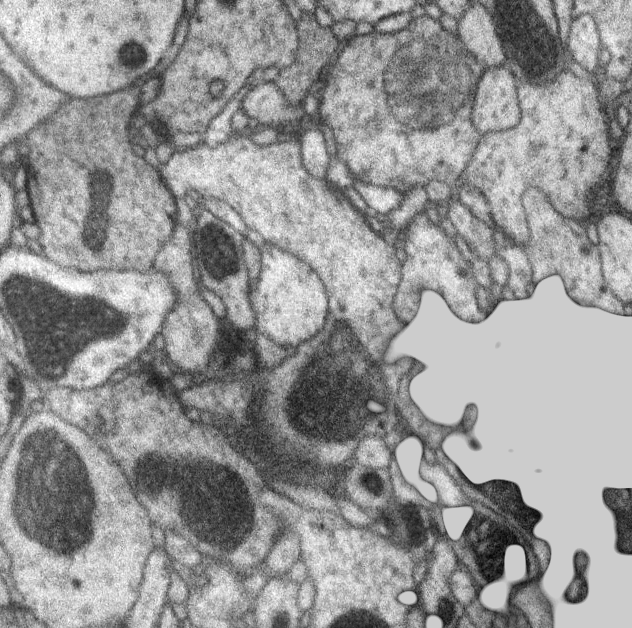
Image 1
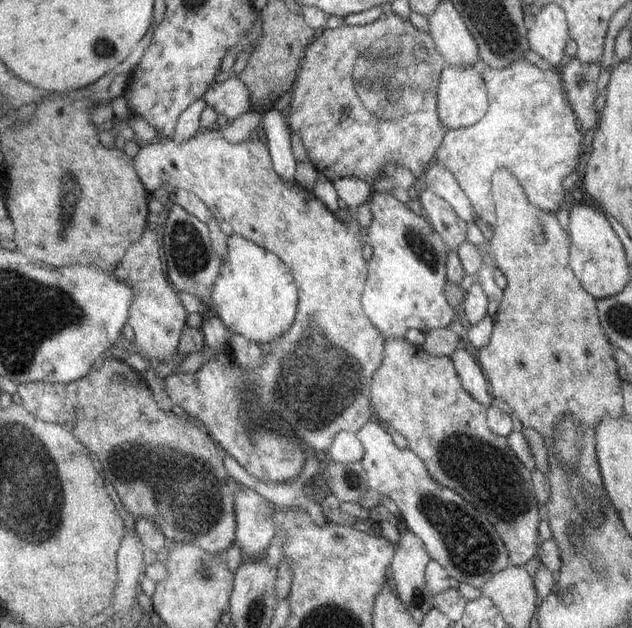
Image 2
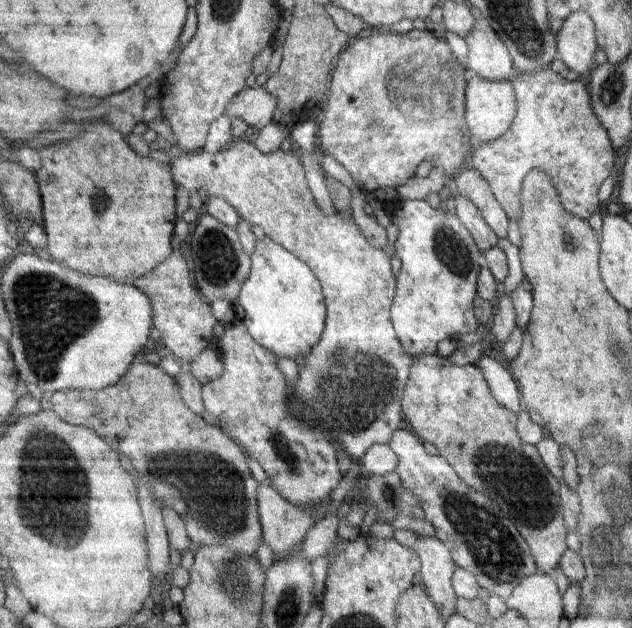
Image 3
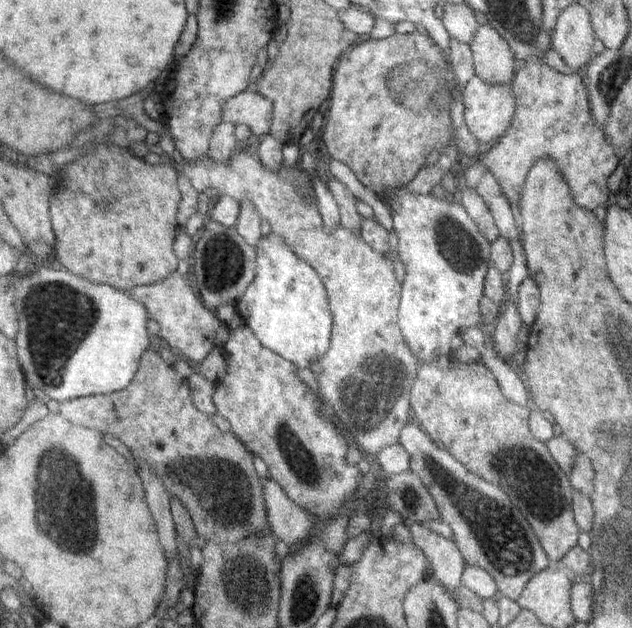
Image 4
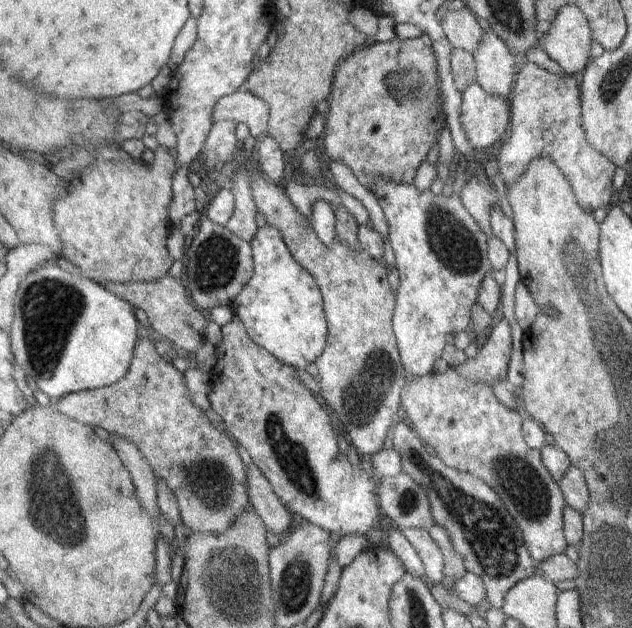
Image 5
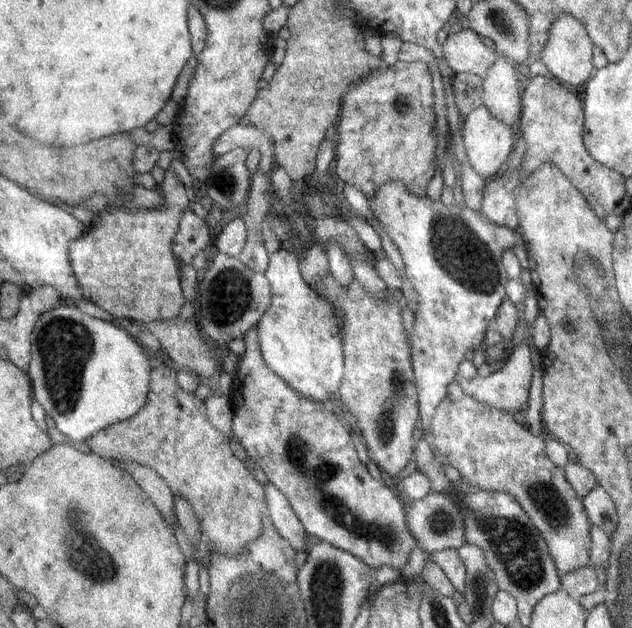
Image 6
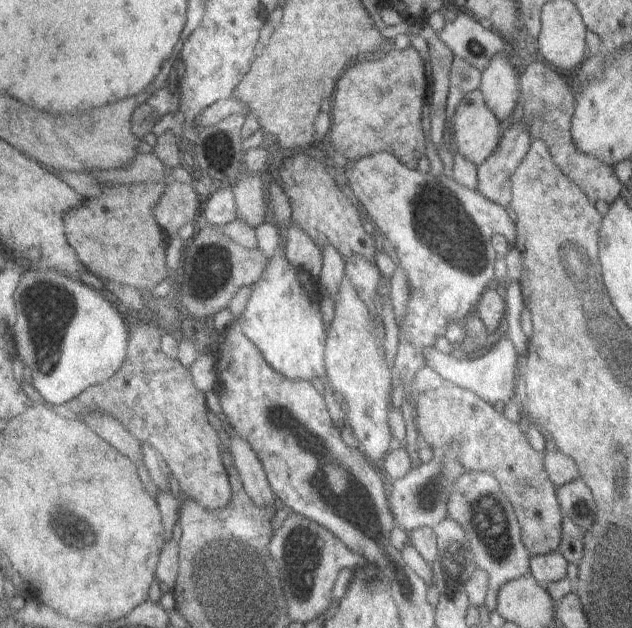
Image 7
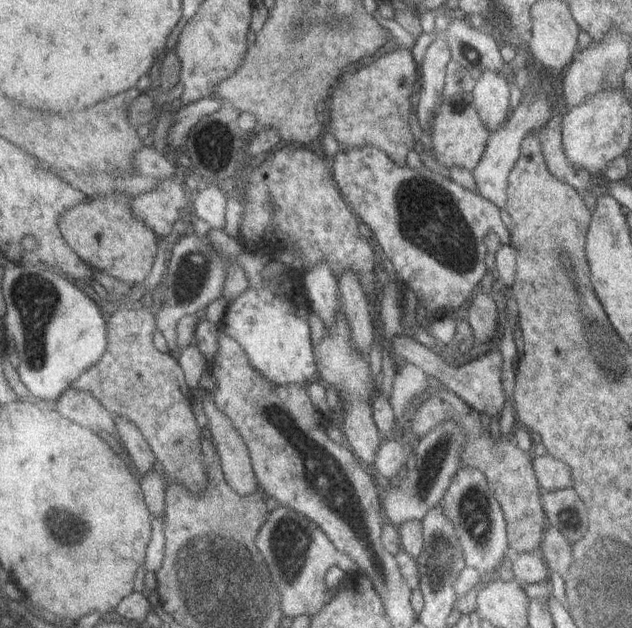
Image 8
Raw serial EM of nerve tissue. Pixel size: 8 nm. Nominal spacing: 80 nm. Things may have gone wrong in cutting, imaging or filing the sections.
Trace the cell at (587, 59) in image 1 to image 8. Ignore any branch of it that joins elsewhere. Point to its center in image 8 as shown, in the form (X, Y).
(554, 43)

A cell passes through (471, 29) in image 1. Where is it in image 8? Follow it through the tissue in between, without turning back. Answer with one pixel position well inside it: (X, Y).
(493, 94)

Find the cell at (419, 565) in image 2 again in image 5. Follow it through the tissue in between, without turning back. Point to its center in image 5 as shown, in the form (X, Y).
(427, 547)

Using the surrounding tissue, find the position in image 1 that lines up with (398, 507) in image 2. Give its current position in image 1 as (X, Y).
(427, 515)

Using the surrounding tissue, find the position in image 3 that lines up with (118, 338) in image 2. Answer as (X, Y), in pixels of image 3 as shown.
(148, 345)

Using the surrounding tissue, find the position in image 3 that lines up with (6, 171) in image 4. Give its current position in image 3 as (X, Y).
(3, 163)

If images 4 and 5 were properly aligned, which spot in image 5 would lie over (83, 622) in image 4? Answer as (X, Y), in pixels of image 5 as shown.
(69, 616)

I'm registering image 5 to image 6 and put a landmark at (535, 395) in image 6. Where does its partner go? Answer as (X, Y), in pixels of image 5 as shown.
(516, 379)

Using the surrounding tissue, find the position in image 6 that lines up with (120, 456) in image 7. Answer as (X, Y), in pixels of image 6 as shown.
(143, 491)

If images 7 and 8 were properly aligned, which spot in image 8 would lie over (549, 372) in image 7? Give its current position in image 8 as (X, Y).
(537, 373)

